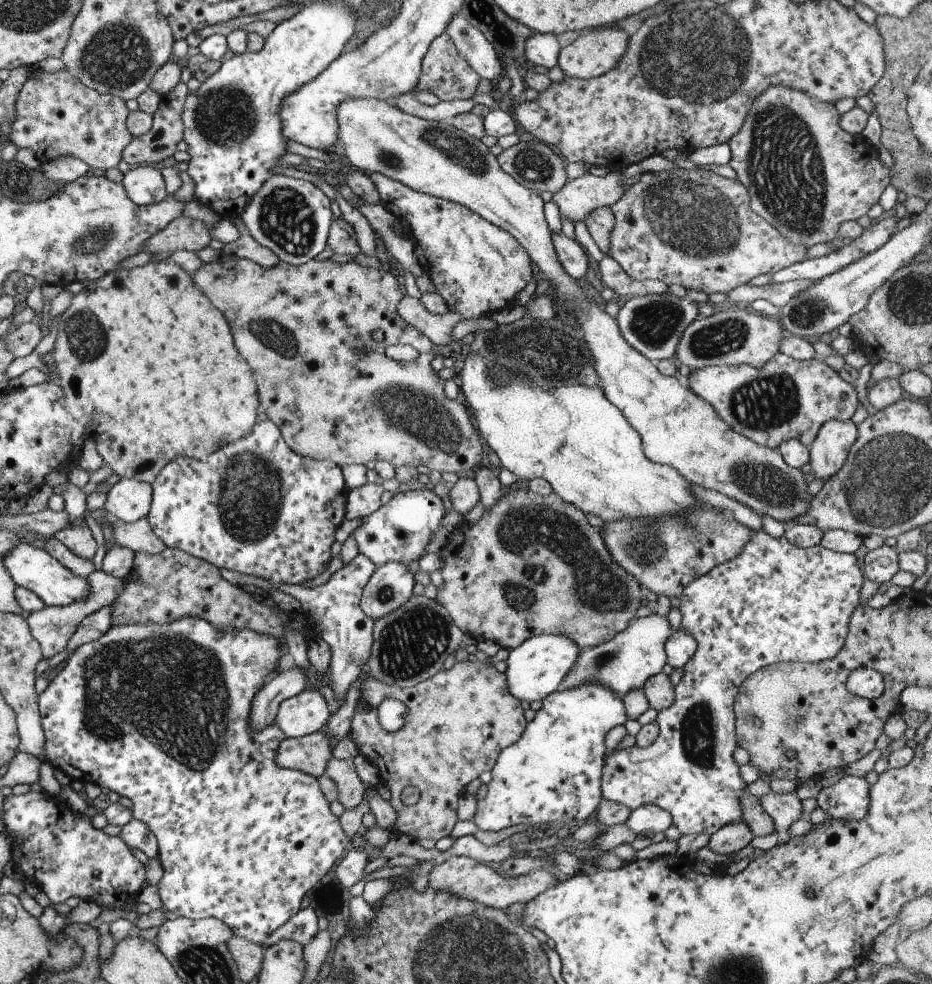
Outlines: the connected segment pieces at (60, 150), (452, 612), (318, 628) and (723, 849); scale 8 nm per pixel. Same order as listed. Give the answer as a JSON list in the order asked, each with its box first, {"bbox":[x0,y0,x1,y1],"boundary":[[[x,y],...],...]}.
[{"bbox":[9,68,132,171],"boundary":[[[65,68],[46,73],[35,69],[15,98],[15,116],[9,141],[18,148],[31,148],[40,163],[59,156],[81,159],[89,168],[108,171],[121,160],[121,150],[132,140],[127,133],[125,101],[85,88]]]},{"bbox":[436,490,643,649],"boundary":[[[517,490],[511,492],[509,497],[501,496],[491,509],[484,510],[476,524],[463,524],[456,530],[449,532],[447,543],[438,553],[443,562],[443,566],[439,570],[443,578],[443,587],[437,590],[436,602],[446,611],[452,624],[461,633],[468,635],[474,644],[481,641],[492,641],[500,648],[513,649],[530,637],[547,634],[568,637],[579,649],[585,649],[611,640],[630,621],[635,619],[634,611],[639,608],[643,597],[640,594],[637,580],[613,562],[613,558],[604,548],[599,532],[586,522],[583,515],[577,508],[571,504],[566,504],[554,493],[550,493],[548,496],[538,496],[530,491]]]},{"bbox":[270,552,375,704],"boundary":[[[358,552],[323,585],[307,589],[302,585],[270,583],[274,590],[291,595],[299,601],[301,612],[305,613],[307,620],[314,627],[316,638],[323,640],[329,647],[331,658],[328,665],[328,687],[333,691],[337,702],[342,704],[346,700],[348,689],[360,676],[370,656],[374,622],[363,614],[358,605],[362,589],[374,570],[375,566],[368,558]]]},{"bbox":[707,822,753,855],"boundary":[[[729,822],[710,834],[707,846],[715,854],[730,855],[747,846],[753,838],[749,826],[741,822]]]}]

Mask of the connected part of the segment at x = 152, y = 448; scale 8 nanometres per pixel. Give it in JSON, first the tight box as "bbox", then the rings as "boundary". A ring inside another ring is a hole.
{"bbox":[51,258,259,483],"boundary":[[[168,258],[159,262],[149,262],[131,270],[121,268],[109,271],[94,281],[81,281],[82,289],[77,294],[71,294],[70,304],[57,319],[57,336],[51,357],[58,374],[57,384],[63,393],[63,404],[68,414],[79,420],[85,428],[86,437],[95,444],[96,452],[103,463],[119,477],[151,483],[161,468],[170,461],[178,457],[205,461],[219,448],[249,436],[255,425],[259,402],[254,379],[247,364],[239,358],[237,350],[233,348],[231,332],[225,318],[194,288],[191,275],[191,272],[183,271]]]}

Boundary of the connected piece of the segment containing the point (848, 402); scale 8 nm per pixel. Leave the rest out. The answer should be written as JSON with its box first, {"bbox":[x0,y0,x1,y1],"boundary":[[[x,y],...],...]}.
{"bbox":[686,353,858,449],"boundary":[[[776,353],[761,367],[747,364],[730,366],[709,366],[691,371],[686,386],[706,404],[709,404],[733,432],[750,438],[755,444],[777,449],[789,438],[799,440],[809,448],[818,433],[819,427],[828,420],[850,420],[858,408],[856,392],[848,382],[828,368],[818,357],[805,361],[788,358]]]}

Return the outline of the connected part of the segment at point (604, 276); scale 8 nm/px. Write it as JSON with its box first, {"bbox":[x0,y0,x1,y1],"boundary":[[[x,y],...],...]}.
{"bbox":[597,256,667,297],"boundary":[[[604,256],[597,266],[601,284],[615,294],[635,297],[645,294],[664,294],[667,291],[666,285],[660,281],[636,280],[626,276],[621,266],[611,257]]]}

